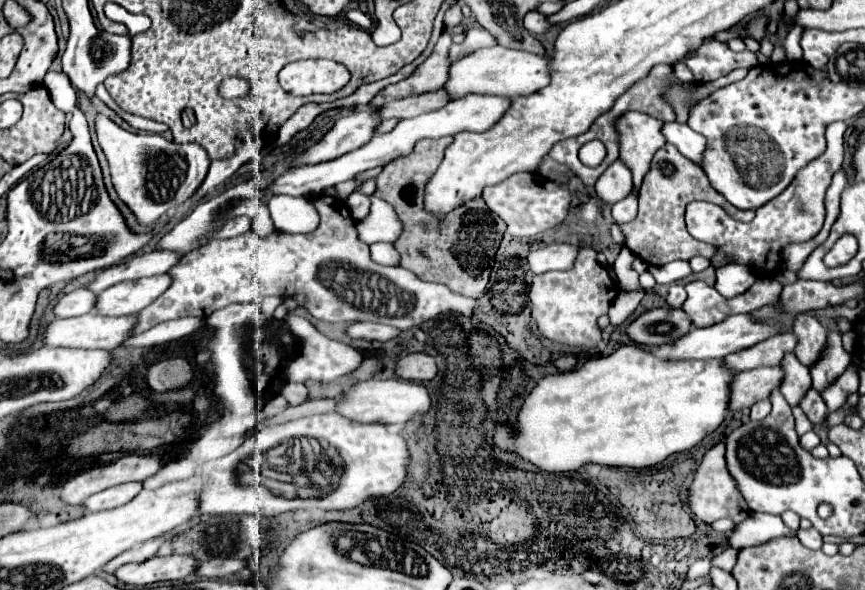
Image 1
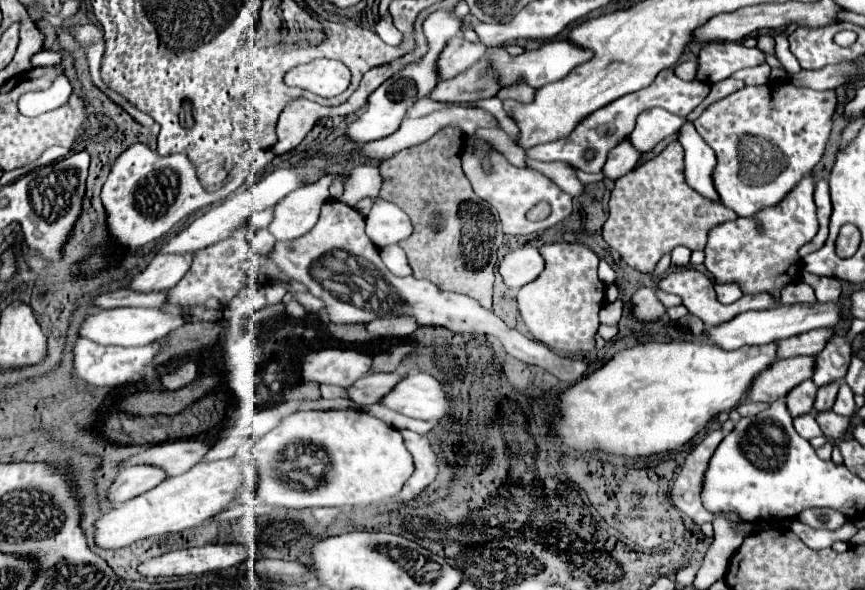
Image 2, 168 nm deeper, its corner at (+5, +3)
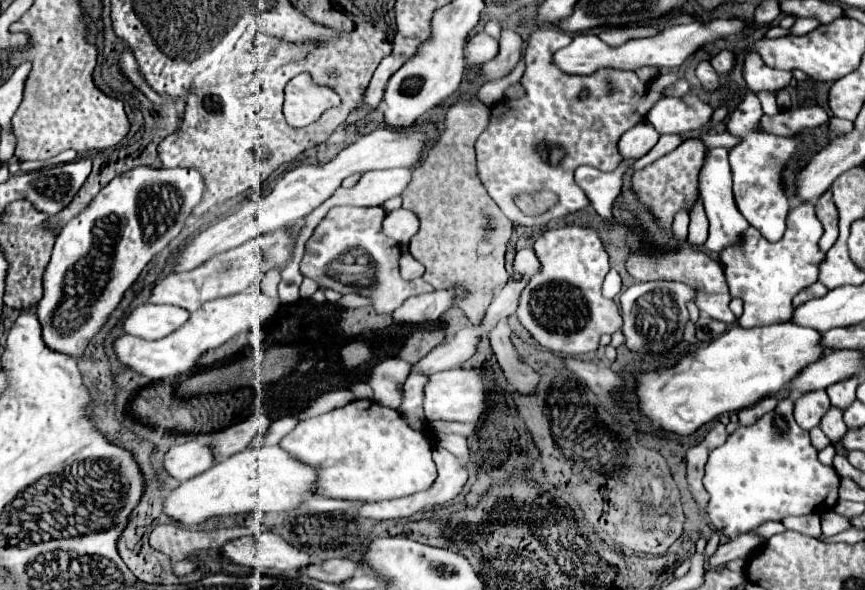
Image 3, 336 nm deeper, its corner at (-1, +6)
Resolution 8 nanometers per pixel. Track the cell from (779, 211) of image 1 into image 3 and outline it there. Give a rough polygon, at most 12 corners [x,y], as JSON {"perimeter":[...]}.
{"perimeter":[[815,205],[765,243],[755,227],[719,253],[741,327],[791,319],[825,257]]}

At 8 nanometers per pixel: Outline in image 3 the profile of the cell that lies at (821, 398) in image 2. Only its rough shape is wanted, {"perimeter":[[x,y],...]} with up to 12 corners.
{"perimeter":[[829,407],[819,425],[831,443],[841,441],[847,427],[843,411]]}

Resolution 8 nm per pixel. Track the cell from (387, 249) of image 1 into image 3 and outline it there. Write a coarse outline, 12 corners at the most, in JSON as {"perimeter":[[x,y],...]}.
{"perimeter":[[401,253],[399,269],[403,279],[423,275],[423,265],[413,255]]}

